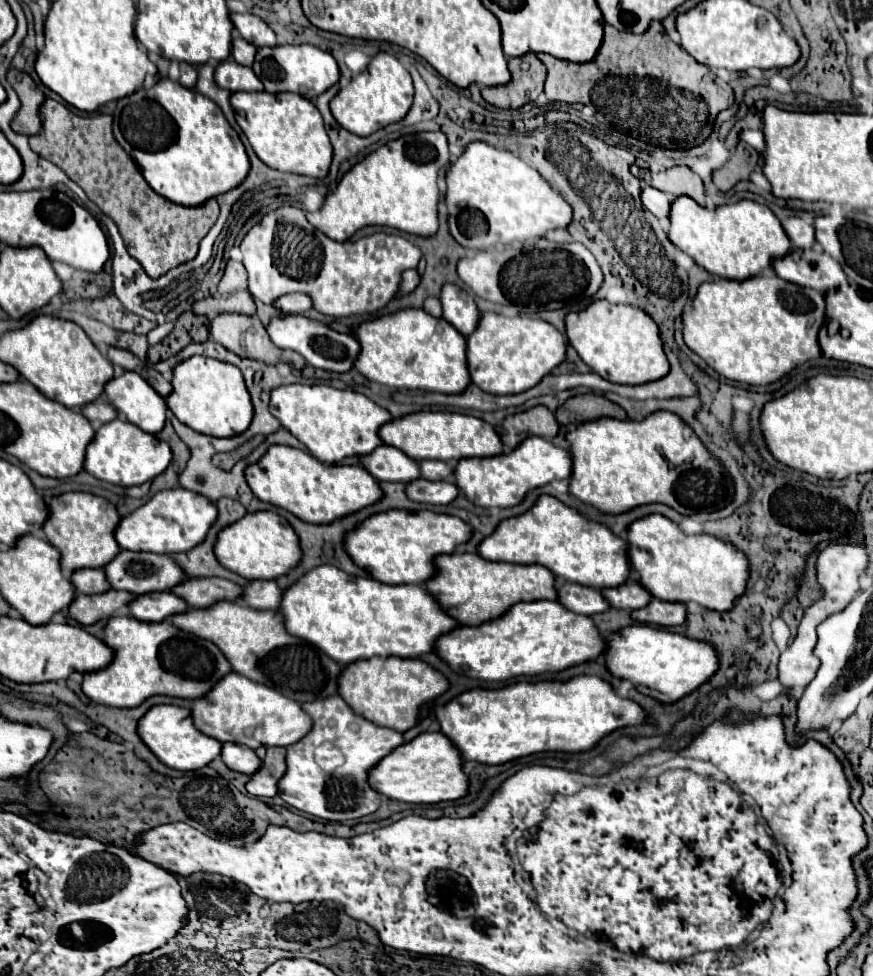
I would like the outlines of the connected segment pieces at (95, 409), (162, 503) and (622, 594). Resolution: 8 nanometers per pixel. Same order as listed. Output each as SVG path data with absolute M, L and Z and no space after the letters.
M97 399L97 401L93 401L93 403L89 403L89 405L85 405L83 409L83 415L91 421L91 425L97 429L97 427L101 427L101 425L105 425L105 423L111 423L113 419L117 419L117 409L115 407L111 407L109 403L105 403L103 399Z
M183 487L165 489L165 491L159 491L149 503L145 503L131 515L123 517L115 531L115 539L123 549L129 549L129 551L183 553L203 543L203 539L207 537L207 531L217 521L217 515L219 515L217 505L207 497L197 495L193 491L185 491Z
M635 577L625 585L605 589L603 595L615 609L641 609L653 599L653 595Z

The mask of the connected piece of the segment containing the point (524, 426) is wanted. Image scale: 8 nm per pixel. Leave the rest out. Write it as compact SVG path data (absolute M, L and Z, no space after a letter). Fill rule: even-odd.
M539 405L525 413L505 417L505 421L497 427L497 433L501 435L505 453L509 453L517 447L517 443L521 443L521 439L527 439L533 435L553 439L559 433L559 423L547 407Z

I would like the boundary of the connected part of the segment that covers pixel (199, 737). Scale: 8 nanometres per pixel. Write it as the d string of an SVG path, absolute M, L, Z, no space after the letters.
M155 705L141 721L139 735L143 743L169 767L179 771L195 771L207 767L221 755L221 741L201 733L191 719L191 709L179 705Z

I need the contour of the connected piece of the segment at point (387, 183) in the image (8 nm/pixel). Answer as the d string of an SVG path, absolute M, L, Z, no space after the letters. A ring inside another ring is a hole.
M441 131L403 135L359 161L337 185L317 213L307 213L313 227L333 241L347 241L367 225L387 225L417 237L433 237L439 229L439 173L449 165L447 135Z

